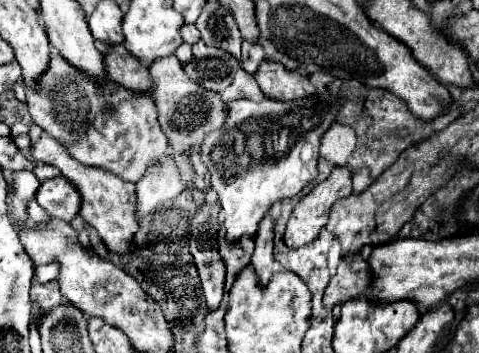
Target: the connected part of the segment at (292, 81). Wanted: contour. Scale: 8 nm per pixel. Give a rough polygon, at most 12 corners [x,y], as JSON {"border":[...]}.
{"border":[[264,61],[256,83],[278,101],[316,95],[298,71]]}

